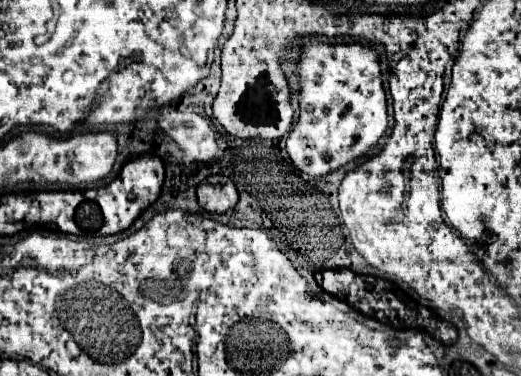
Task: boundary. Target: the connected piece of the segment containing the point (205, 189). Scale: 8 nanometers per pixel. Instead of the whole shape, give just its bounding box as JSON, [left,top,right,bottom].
[196,175,238,213]

